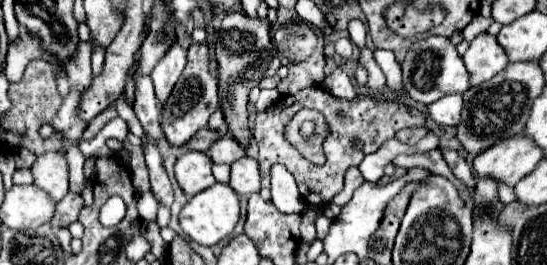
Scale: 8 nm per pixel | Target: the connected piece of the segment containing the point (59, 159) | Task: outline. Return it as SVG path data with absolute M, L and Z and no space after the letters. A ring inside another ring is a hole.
M46 152L32 164L34 184L46 190L54 200L62 200L68 192L68 162L64 152Z

